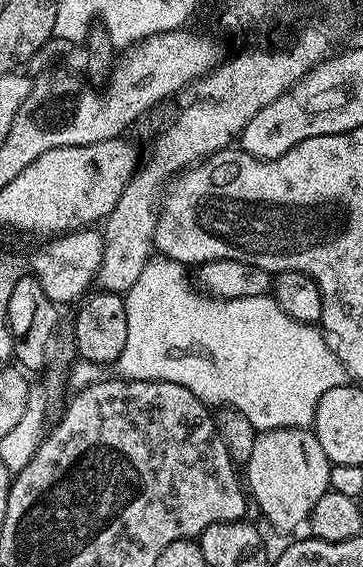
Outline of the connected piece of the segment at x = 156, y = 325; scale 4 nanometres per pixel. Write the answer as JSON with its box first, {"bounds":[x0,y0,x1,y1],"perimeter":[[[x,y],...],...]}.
{"bounds":[115,255,347,463],"perimeter":[[[160,255],[154,256],[147,263],[147,267],[143,267],[143,272],[139,275],[139,279],[135,279],[135,287],[131,287],[124,294],[125,306],[127,307],[127,344],[123,347],[123,355],[119,355],[119,359],[115,363],[115,369],[118,369],[121,372],[118,374],[127,381],[179,383],[179,387],[187,387],[187,391],[191,391],[191,395],[195,395],[204,405],[210,407],[230,405],[233,409],[216,410],[217,430],[227,447],[227,451],[233,456],[234,462],[244,463],[248,461],[251,455],[251,447],[255,447],[258,431],[282,429],[283,427],[304,429],[312,426],[313,416],[317,410],[319,399],[323,399],[323,391],[346,384],[347,374],[343,363],[339,363],[339,359],[331,351],[331,347],[327,347],[325,335],[320,328],[317,325],[299,323],[295,319],[291,319],[291,315],[287,315],[279,307],[277,301],[273,300],[272,296],[266,295],[264,297],[252,297],[251,299],[223,299],[222,297],[202,295],[195,288],[190,274],[188,277],[185,273],[188,273],[186,266],[179,264],[178,261],[170,261],[169,258]]]}

